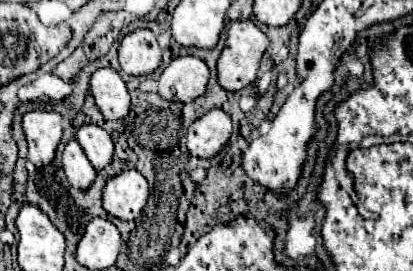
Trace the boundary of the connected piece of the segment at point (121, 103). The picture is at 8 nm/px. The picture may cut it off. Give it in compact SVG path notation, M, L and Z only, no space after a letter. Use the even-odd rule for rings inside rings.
M110 66L98 68L90 76L90 94L98 106L98 110L108 120L118 120L128 116L130 112L130 96L124 80Z

